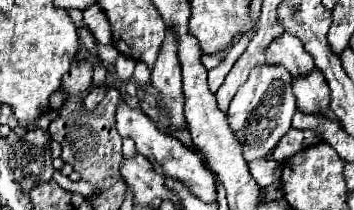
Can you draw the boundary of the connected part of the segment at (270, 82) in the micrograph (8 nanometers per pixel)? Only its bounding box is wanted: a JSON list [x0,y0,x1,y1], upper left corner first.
[228,64,296,162]

